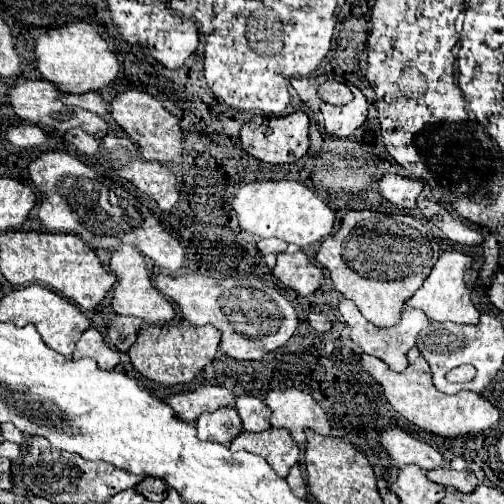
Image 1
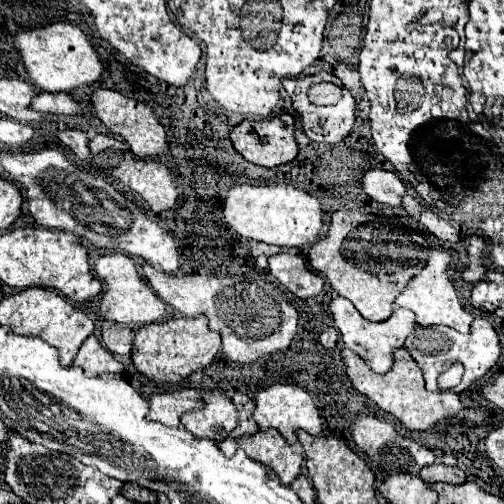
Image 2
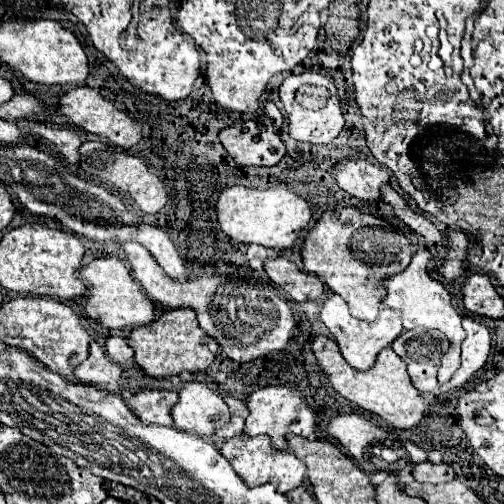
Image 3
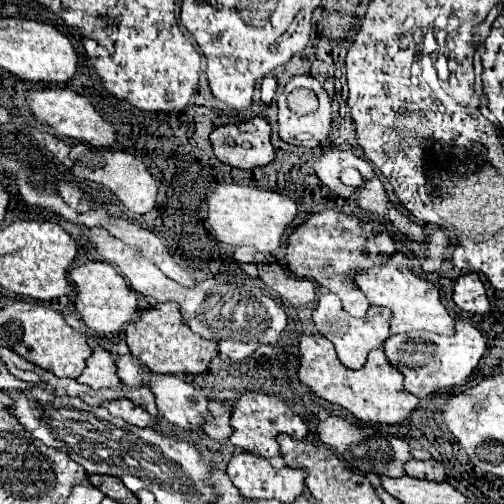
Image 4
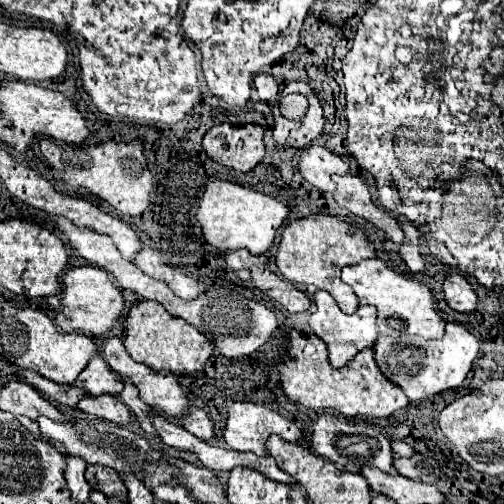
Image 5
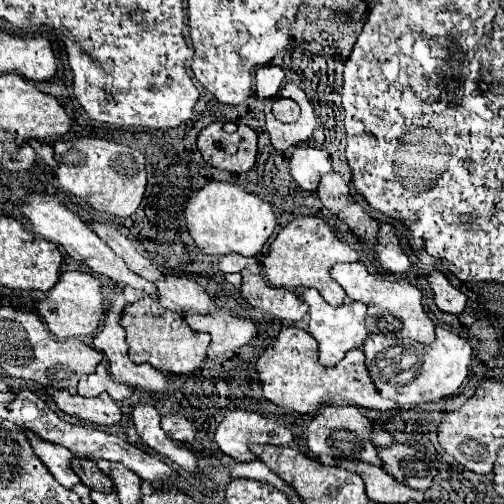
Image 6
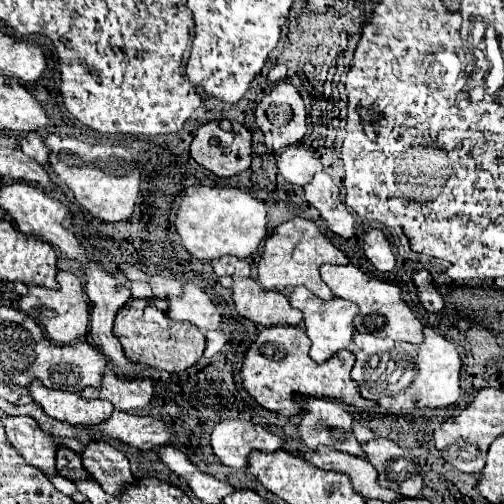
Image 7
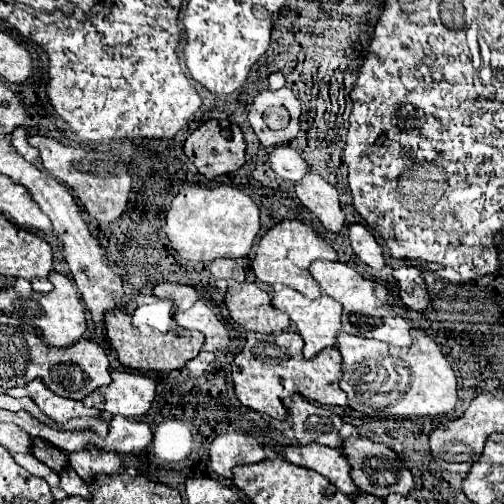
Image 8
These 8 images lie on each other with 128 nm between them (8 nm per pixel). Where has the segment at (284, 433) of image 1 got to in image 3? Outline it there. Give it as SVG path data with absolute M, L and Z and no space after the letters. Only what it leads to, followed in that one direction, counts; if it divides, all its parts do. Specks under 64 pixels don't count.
M244 434L244 436L230 438L224 442L220 452L230 460L230 464L238 472L238 476L242 476L244 482L248 482L250 486L260 486L260 484L270 482L278 488L278 492L290 492L292 488L300 486L306 476L306 464L300 458L296 458L292 452L276 450L272 446L270 436L266 436L266 434L260 434L260 436Z

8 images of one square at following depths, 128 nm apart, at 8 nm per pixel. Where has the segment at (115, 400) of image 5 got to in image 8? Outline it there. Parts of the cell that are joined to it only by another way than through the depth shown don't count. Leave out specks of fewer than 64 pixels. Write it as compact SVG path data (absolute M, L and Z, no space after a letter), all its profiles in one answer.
M40 378L32 380L30 384L22 386L22 388L12 388L6 390L6 394L14 396L14 398L22 398L28 396L32 398L38 408L56 424L64 424L72 418L82 418L82 416L100 416L102 410L98 408L86 408L82 402L78 400L70 400L70 398L60 398L56 396L52 390L48 390Z

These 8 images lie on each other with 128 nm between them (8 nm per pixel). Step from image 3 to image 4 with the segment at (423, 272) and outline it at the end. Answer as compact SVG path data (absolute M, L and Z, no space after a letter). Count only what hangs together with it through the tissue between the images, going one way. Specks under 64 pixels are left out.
M394 254L386 266L376 266L376 268L358 272L356 284L366 294L372 306L384 306L392 310L392 320L390 320L392 334L412 332L412 330L428 330L444 336L454 334L454 318L444 308L440 300L440 290L412 272L408 254Z

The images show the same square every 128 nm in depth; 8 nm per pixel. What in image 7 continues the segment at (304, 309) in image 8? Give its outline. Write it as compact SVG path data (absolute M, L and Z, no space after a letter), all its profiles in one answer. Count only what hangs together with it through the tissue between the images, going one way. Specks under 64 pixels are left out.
M298 286L294 288L294 292L290 294L290 304L294 308L300 308L304 312L304 324L306 324L306 334L312 340L312 348L310 348L310 358L318 364L326 362L328 358L332 358L336 352L348 348L352 344L352 338L356 334L354 328L354 318L358 316L360 308L358 304L352 304L348 300L342 298L334 298L334 300L322 300L318 296L314 296L308 288Z

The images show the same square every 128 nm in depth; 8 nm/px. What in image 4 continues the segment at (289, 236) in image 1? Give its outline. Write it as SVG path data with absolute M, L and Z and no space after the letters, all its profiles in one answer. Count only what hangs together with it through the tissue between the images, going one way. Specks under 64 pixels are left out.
M220 184L210 196L208 208L208 222L218 240L230 246L254 246L260 252L276 252L282 246L286 228L298 216L298 206L288 196L238 184Z

